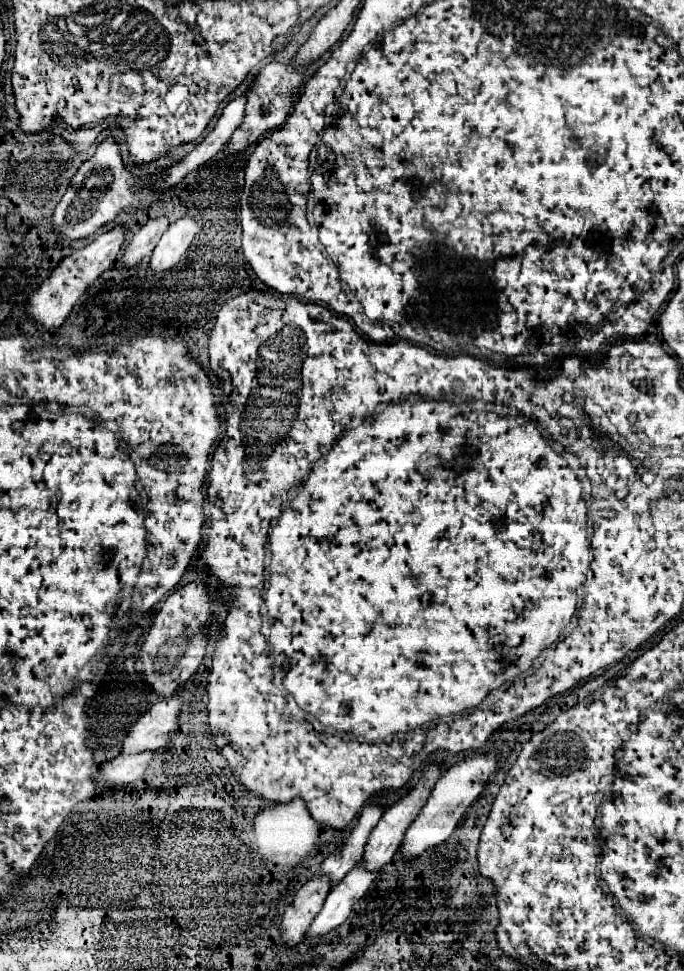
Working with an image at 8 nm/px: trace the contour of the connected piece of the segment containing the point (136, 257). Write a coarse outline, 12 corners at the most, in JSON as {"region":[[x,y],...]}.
{"region":[[167,216],[147,220],[133,234],[123,262],[139,264],[151,256],[169,226]]}

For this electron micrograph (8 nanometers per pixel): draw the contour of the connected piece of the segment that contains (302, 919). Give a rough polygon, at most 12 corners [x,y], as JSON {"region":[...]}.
{"region":[[317,874],[285,910],[281,932],[287,946],[301,942],[323,908],[329,876]]}

